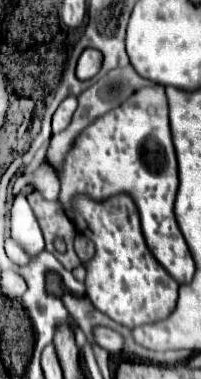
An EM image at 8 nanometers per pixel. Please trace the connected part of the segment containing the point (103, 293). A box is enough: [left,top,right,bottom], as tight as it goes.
[76,195,180,329]

